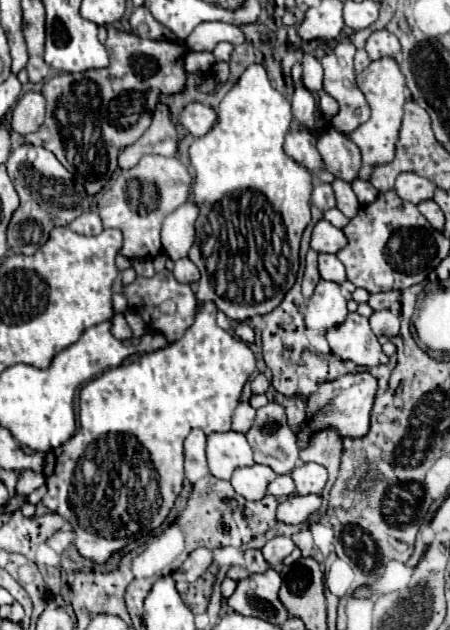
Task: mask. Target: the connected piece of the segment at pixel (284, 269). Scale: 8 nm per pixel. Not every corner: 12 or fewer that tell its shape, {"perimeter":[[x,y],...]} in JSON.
{"perimeter":[[249,66],[189,148],[197,298],[231,320],[295,284],[311,174]]}

